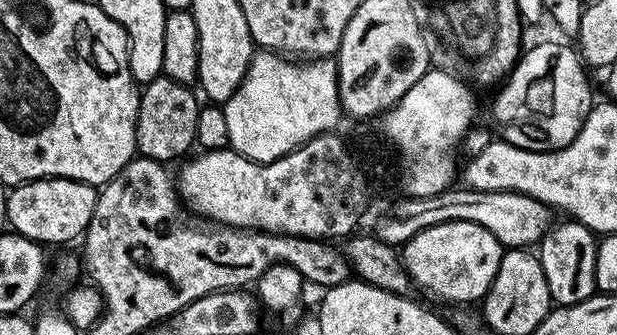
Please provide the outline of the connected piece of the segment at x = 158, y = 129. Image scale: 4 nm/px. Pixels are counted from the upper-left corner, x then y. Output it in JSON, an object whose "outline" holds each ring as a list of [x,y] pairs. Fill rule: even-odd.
{"outline":[[[159,75],[140,89],[141,101],[137,111],[135,138],[137,152],[152,160],[170,162],[180,161],[185,151],[196,145],[195,122],[199,122],[202,105],[197,101],[198,93],[187,84],[180,84],[167,75]]]}

